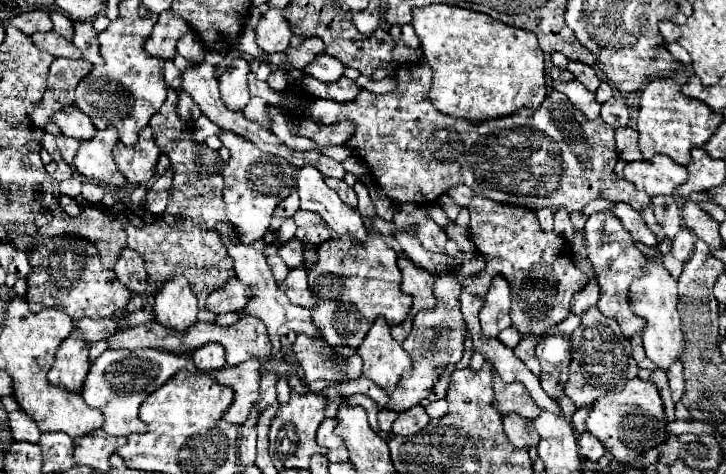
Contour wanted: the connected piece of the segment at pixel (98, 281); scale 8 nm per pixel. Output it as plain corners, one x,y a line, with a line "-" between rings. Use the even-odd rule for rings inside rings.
54,237
48,245
42,245
30,253
30,265
32,271
26,277
26,301
32,313
54,307
68,313
74,321
80,321
82,317
104,319
124,309
134,295
116,279
112,269
102,267
96,247
86,239

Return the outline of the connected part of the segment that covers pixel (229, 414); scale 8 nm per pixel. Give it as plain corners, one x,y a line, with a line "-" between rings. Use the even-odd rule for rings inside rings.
250,359
244,361
242,365
224,367
214,373
214,379
220,385
226,385
234,391
234,401
232,407
228,407
228,411
224,413
224,421
242,425
248,417
252,403
258,399
258,383
260,383
258,361

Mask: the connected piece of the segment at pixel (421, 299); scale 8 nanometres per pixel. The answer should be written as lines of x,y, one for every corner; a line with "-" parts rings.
406,253
400,255
398,261
402,265
402,277
404,277
402,291
414,297
410,313
416,315
422,309
432,309
436,305
436,297
432,295
434,277
426,269
414,265

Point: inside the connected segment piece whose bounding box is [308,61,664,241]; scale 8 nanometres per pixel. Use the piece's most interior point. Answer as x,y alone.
554,157

